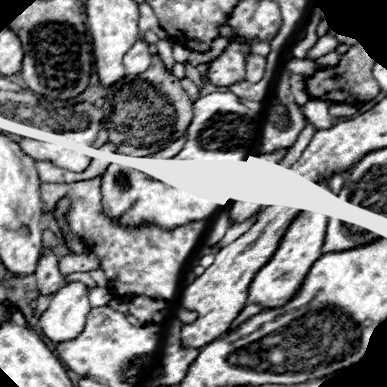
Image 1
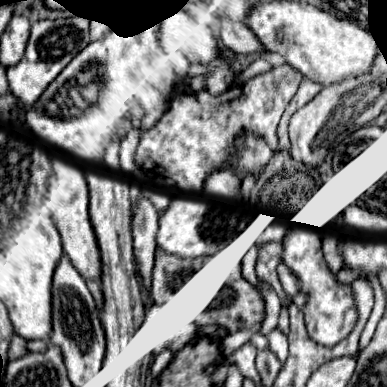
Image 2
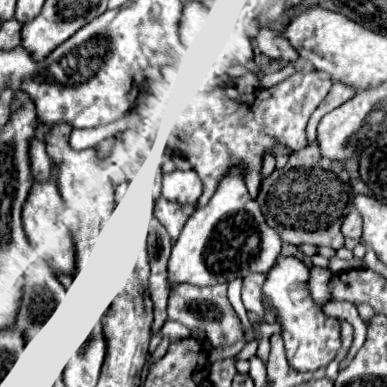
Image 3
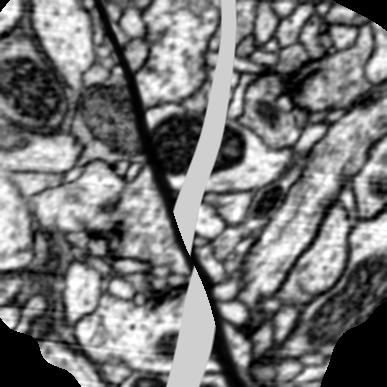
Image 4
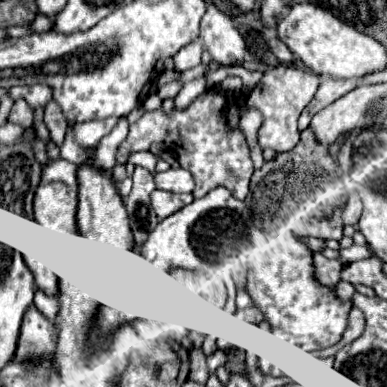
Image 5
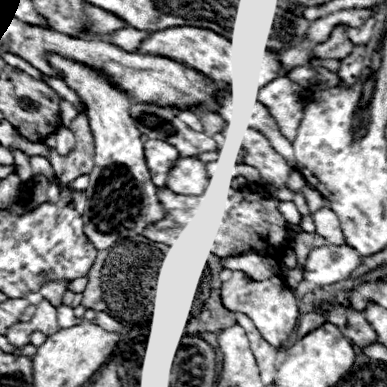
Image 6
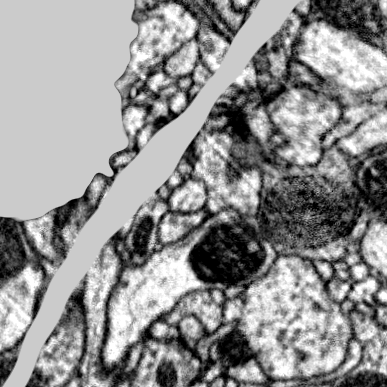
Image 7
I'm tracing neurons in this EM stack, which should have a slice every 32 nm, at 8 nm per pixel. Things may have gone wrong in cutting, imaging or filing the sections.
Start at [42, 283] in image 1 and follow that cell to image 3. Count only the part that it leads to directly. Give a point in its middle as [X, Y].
[275, 46]

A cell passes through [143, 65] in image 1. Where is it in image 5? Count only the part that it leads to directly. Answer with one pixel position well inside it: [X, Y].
[351, 217]

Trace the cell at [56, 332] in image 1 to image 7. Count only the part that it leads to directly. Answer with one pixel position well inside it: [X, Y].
[217, 54]

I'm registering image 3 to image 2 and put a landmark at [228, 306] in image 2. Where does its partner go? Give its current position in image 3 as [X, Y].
[214, 322]

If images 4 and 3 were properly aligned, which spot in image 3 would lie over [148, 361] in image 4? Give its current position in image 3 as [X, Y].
[102, 28]

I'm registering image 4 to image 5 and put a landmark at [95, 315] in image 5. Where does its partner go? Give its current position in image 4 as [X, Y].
[316, 170]

